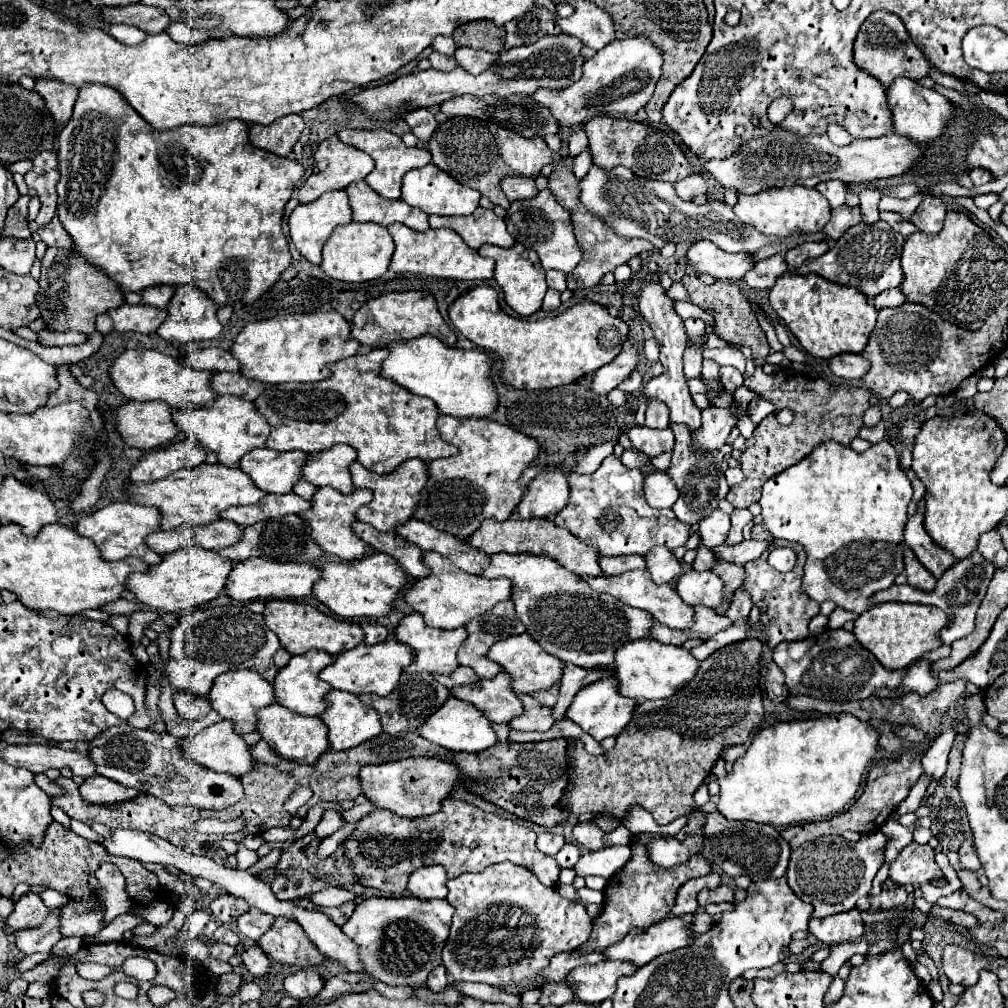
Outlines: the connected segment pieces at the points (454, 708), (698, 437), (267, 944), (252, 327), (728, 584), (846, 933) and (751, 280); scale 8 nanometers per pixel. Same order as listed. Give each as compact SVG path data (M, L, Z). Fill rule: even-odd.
M455 696L447 698L443 708L439 708L419 728L419 734L423 738L431 740L433 744L439 744L439 746L455 750L455 752L483 752L483 750L491 748L497 742L497 736L495 736L495 730L493 730L493 722L479 708L475 708L471 702L463 702L463 700L455 698Z
M709 406L703 412L701 428L691 432L693 438L693 450L695 452L709 452L709 450L719 450L725 446L727 436L731 428L735 426L735 406L731 408L715 408Z
M285 916L275 920L273 928L265 932L263 938L259 938L259 944L267 952L267 956L277 964L297 968L325 964L325 956L309 940L303 928L295 920L289 920Z
M329 310L329 312L313 312L313 314L285 314L285 316L275 316L271 320L251 322L235 338L231 354L241 362L241 374L259 382L271 382L271 384L321 382L331 376L327 364L357 354L359 346L361 344L351 336L351 324L339 312Z
M717 560L713 572L723 580L725 584L725 596L727 596L727 604L723 604L723 608L719 608L719 612L725 612L727 606L729 606L729 600L735 592L735 588L739 588L743 584L743 578L745 578L745 570L743 566L737 566L737 564L731 564L731 562L723 562L723 560Z
M857 908L827 916L827 918L813 918L809 920L809 932L823 944L835 946L841 942L853 942L863 934L863 920Z
M775 254L775 256L769 256L761 262L757 262L745 276L743 276L743 282L749 286L749 288L757 288L757 290L769 290L777 276L781 276L783 272L787 272L787 264L783 264L783 254Z

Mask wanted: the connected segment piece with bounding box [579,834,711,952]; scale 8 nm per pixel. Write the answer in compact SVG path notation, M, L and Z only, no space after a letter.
M649 834L633 836L633 840L631 840L633 856L607 882L607 888L605 888L607 904L603 902L603 912L593 920L593 932L587 940L587 946L579 948L581 952L603 952L607 946L617 944L619 940L623 940L625 934L631 928L647 928L647 926L667 918L671 914L673 906L675 906L677 890L687 880L711 872L711 866L701 856L693 856L687 864L681 864L681 866L675 866L675 868L669 868L669 870L655 868L647 860L647 854L645 854L645 848L643 848L643 840L647 840L647 838L651 838L651 836Z

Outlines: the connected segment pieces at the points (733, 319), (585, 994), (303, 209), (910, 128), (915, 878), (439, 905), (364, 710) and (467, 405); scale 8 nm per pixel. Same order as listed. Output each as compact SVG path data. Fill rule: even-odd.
M689 274L683 276L681 284L689 292L689 300L713 316L711 330L713 330L713 334L717 338L721 338L725 342L735 342L735 344L749 346L751 352L753 352L753 360L765 360L767 358L767 350L769 350L767 338L763 336L763 330L759 328L757 318L755 318L755 314L751 310L751 304L745 298L745 294L741 292L739 284L735 284L735 282L719 282L717 280L713 286L707 286L697 276L689 276Z
M603 960L575 968L567 974L565 980L573 986L577 1000L587 1004L601 1004L613 996L617 980L635 972L637 968L639 966L629 960Z
M345 190L329 192L323 194L319 200L311 204L299 204L293 214L289 216L289 228L291 228L291 240L295 248L311 262L311 264L321 264L321 248L327 242L327 238L333 234L337 226L345 226L351 222L351 208Z
M897 78L895 84L891 84L891 88L887 90L887 98L891 102L895 132L909 136L913 142L935 140L955 120L953 102L949 102L939 92L931 88L923 88L919 82L913 82L909 78Z
M911 842L905 846L891 864L889 878L895 884L923 884L933 878L943 878L939 866L933 860L933 848L929 844Z
M415 896L365 898L353 916L343 924L343 932L361 948L365 972L389 986L425 984L429 972L441 964L441 950L449 936L453 906L447 900L419 900Z
M333 690L327 696L327 704L329 708L321 720L329 728L329 744L333 750L355 748L383 732L375 708L365 706L355 694Z
M435 336L401 340L387 346L391 356L383 362L381 374L413 394L431 398L441 414L455 418L489 418L497 412L499 396L491 378L491 356L479 350L449 348Z

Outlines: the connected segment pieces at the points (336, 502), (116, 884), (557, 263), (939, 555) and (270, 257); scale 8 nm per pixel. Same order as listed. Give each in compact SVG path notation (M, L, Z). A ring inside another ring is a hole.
M319 488L317 494L313 496L311 504L313 508L303 512L303 520L305 524L311 528L311 536L313 540L327 552L327 554L335 554L341 560L359 560L367 554L369 544L363 542L361 538L357 538L357 534L353 532L353 524L357 520L357 510L365 504L369 504L373 500L373 492L371 490L361 490L357 488L353 494L343 496L341 492L335 492L335 488Z
M101 864L97 870L97 878L103 888L103 902L105 902L105 926L109 926L117 916L129 910L129 900L125 894L125 878L113 864Z
M541 190L531 200L511 202L511 206L507 208L505 222L507 222L507 230L519 244L523 244L525 248L533 248L537 252L545 270L555 268L561 272L571 272L581 260L581 248L573 236L571 216L563 206L555 202L555 198L551 198L549 190Z
M925 500L919 502L917 512L909 518L909 522L905 526L905 544L915 552L919 562L933 576L939 578L943 574L943 570L947 570L955 562L955 558L951 552L947 552L945 548L941 548L933 542L933 538L927 534L925 526L923 526L923 518L925 518Z
M87 84L79 90L79 98L73 108L71 120L63 126L59 134L59 170L61 170L61 180L57 184L59 192L59 206L57 214L63 224L63 228L69 232L75 252L91 266L101 270L105 276L109 276L113 282L121 286L123 292L143 292L145 288L151 286L161 286L161 284L171 284L171 286L183 286L183 284L193 284L201 288L217 306L225 304L253 304L257 302L291 266L291 254L289 254L289 244L287 238L281 232L281 220L283 220L283 208L291 200L291 194L297 186L297 182L303 178L303 166L297 160L281 158L271 152L263 152L255 146L249 144L247 140L247 124L243 120L225 120L221 124L213 126L197 126L197 124L185 124L173 130L155 130L149 126L131 106L125 102L125 98L101 84Z

